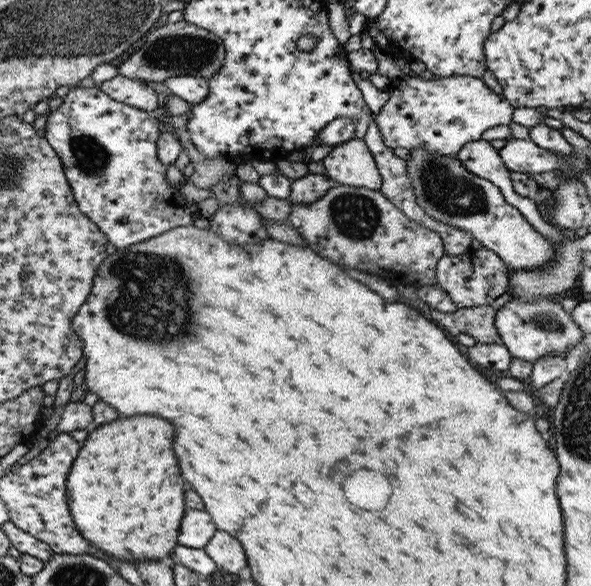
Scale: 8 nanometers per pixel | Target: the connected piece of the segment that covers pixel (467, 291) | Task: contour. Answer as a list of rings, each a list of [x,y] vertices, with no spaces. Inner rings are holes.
[[[469,248],[460,255],[443,255],[437,263],[436,282],[443,287],[457,308],[489,305],[507,291],[511,269],[492,250]]]

